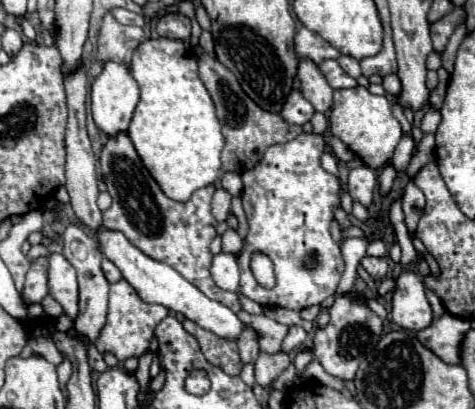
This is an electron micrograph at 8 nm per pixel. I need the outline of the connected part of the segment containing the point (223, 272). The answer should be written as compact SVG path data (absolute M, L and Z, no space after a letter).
M219 253L213 257L211 277L217 287L225 291L239 291L239 267L237 259L231 253Z

